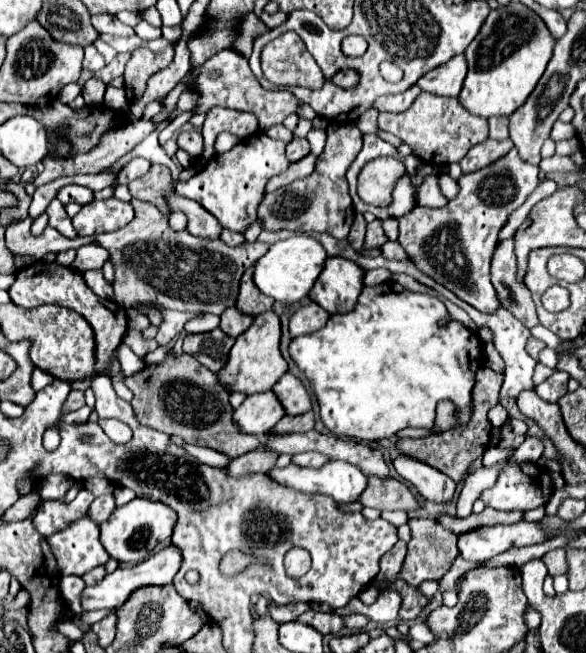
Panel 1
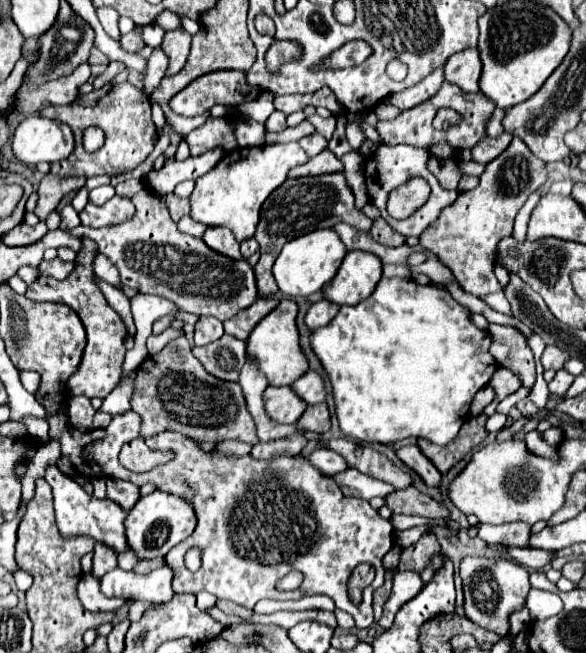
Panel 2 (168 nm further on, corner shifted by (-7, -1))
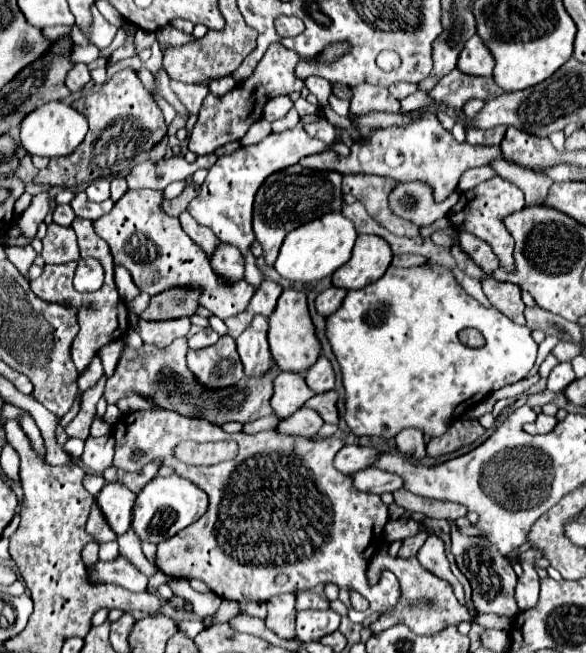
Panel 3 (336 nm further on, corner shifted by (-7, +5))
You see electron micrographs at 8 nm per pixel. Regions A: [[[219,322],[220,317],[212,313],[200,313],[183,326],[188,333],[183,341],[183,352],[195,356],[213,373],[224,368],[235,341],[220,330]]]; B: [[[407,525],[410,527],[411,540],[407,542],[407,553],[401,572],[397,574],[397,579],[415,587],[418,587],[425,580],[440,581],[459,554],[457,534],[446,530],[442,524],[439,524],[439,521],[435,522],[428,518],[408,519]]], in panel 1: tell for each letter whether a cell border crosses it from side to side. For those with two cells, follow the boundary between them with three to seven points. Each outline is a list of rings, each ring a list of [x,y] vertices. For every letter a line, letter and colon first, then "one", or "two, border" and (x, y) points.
A: two, border (218, 328), (215, 327), (203, 333), (188, 334)
B: one

